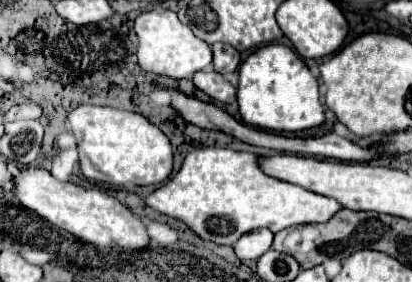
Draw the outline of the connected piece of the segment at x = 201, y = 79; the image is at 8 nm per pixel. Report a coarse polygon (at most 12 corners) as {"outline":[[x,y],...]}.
{"outline":[[214,70],[196,72],[194,84],[214,102],[236,102],[236,88]]}

